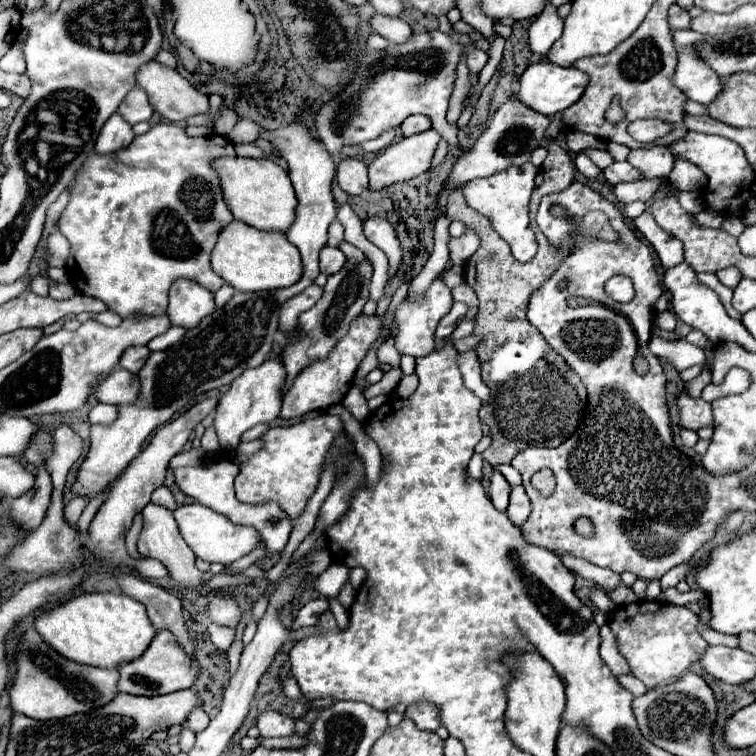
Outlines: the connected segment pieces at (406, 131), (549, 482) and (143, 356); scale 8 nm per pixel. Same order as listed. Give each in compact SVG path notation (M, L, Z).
M416 114L416 116L408 116L402 124L400 124L400 130L404 136L412 136L412 134L420 134L420 132L426 132L432 128L432 122L428 116L422 116L422 114Z
M542 469L536 472L531 479L531 484L544 496L550 496L556 488L556 480L550 469Z
M134 346L134 348L128 348L124 354L122 354L122 360L120 360L120 366L130 370L130 372L138 372L142 370L142 366L146 364L150 356L150 350L146 346Z

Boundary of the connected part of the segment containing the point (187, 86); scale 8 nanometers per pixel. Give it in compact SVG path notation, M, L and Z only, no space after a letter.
M156 60L142 64L136 70L136 82L148 92L150 104L170 122L182 122L196 114L208 114L208 96L198 92L186 78L182 78L174 68L168 68Z

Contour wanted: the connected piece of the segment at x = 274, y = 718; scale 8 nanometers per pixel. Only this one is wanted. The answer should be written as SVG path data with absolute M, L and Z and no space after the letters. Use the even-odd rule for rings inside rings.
M264 710L260 712L256 726L260 730L260 736L290 736L294 734L294 720L286 714Z

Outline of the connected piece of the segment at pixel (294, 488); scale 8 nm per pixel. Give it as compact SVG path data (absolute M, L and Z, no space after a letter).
M320 414L290 428L268 430L262 436L266 442L264 448L240 466L240 474L236 478L238 500L246 504L276 502L292 520L298 518L306 510L306 504L318 486L320 472L332 442L344 432L342 418L332 414Z

